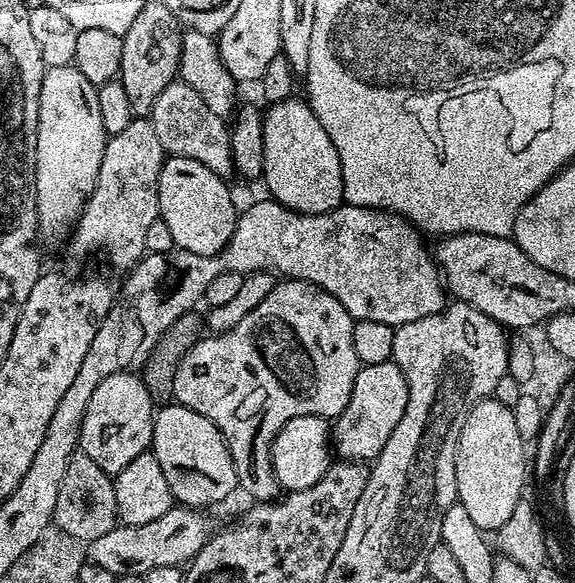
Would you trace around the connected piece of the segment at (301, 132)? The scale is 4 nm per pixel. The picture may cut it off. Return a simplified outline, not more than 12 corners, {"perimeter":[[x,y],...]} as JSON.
{"perimeter":[[306,99],[263,117],[266,195],[301,214],[343,198],[337,146]]}

